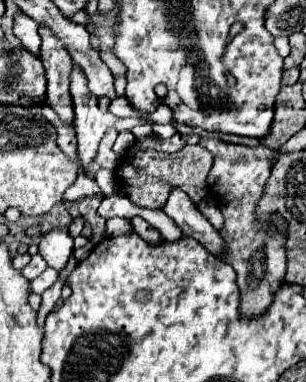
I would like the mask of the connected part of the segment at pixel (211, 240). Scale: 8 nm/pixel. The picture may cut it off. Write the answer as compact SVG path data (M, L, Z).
M172 190L168 196L168 202L164 206L164 212L178 224L184 236L190 236L204 244L214 256L222 254L224 242L218 234L218 230L202 216L202 212L194 206L194 202L184 194L182 190Z

